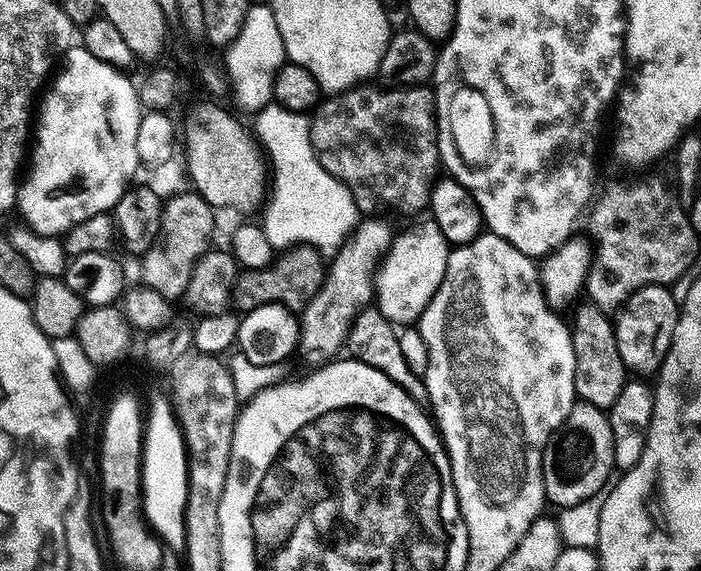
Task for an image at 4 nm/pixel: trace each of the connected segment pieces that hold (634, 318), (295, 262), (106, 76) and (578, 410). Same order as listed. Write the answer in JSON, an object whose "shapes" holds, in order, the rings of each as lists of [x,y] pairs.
{"shapes":[[[[662,284],[642,286],[642,290],[635,292],[635,294],[618,309],[614,316],[618,354],[622,354],[622,362],[629,373],[635,374],[640,378],[652,378],[659,373],[662,362],[674,342],[674,326],[678,326],[679,317],[680,304],[672,297],[671,287]]],[[[293,246],[281,251],[265,268],[243,269],[232,287],[231,307],[237,313],[243,314],[258,306],[281,304],[283,308],[288,308],[294,313],[303,312],[324,284],[326,264],[319,259],[323,260],[307,246]]],[[[77,46],[69,50],[69,52],[64,53],[62,57],[63,64],[64,69],[60,73],[57,71],[51,77],[50,83],[43,93],[43,96],[45,95],[44,101],[42,101],[43,96],[39,101],[38,115],[34,120],[34,143],[30,148],[32,165],[29,166],[28,173],[26,173],[27,168],[23,173],[16,194],[16,208],[18,209],[18,213],[20,212],[21,218],[24,219],[21,221],[33,232],[39,234],[39,236],[60,236],[63,233],[69,232],[78,222],[82,222],[86,218],[94,218],[94,214],[102,214],[103,212],[111,213],[115,209],[116,203],[122,198],[122,194],[128,191],[130,185],[133,183],[132,175],[135,174],[136,168],[139,169],[141,167],[140,159],[138,158],[138,122],[142,115],[142,107],[137,85],[135,83],[132,85],[124,77],[126,75],[121,69],[116,68],[114,65],[108,65],[99,58],[94,58],[94,55],[90,54],[83,46]]],[[[578,402],[570,414],[566,414],[562,426],[550,434],[544,447],[542,478],[547,503],[556,504],[557,509],[569,508],[586,498],[601,495],[613,479],[615,468],[614,434],[610,430],[607,411]]]]}

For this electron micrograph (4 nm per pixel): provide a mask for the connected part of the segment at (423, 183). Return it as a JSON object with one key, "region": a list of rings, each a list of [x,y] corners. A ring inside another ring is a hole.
{"region":[[[357,86],[355,88],[348,88],[342,92],[338,92],[332,95],[329,95],[327,98],[321,99],[320,103],[316,105],[314,111],[311,113],[310,116],[310,142],[314,146],[314,154],[318,158],[318,162],[322,162],[322,166],[326,171],[332,175],[334,178],[338,178],[338,182],[342,182],[346,186],[346,190],[350,190],[350,194],[354,198],[354,202],[356,203],[356,210],[357,213],[360,214],[376,214],[379,212],[376,212],[381,208],[384,212],[401,212],[404,216],[412,216],[415,217],[417,214],[415,212],[420,212],[429,207],[432,202],[432,187],[436,184],[436,181],[438,179],[438,173],[441,171],[442,165],[440,162],[440,145],[442,143],[441,137],[438,135],[438,125],[436,122],[436,97],[434,95],[433,89],[428,86],[388,86],[388,89],[383,92],[380,88],[368,88],[372,86]]]}

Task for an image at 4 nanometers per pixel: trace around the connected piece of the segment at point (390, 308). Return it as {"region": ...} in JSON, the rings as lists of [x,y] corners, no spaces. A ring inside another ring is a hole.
{"region":[[[420,218],[405,232],[397,231],[374,275],[374,304],[397,326],[412,326],[426,310],[430,298],[442,286],[450,245],[431,218]],[[424,219],[424,220],[420,220]]]}

